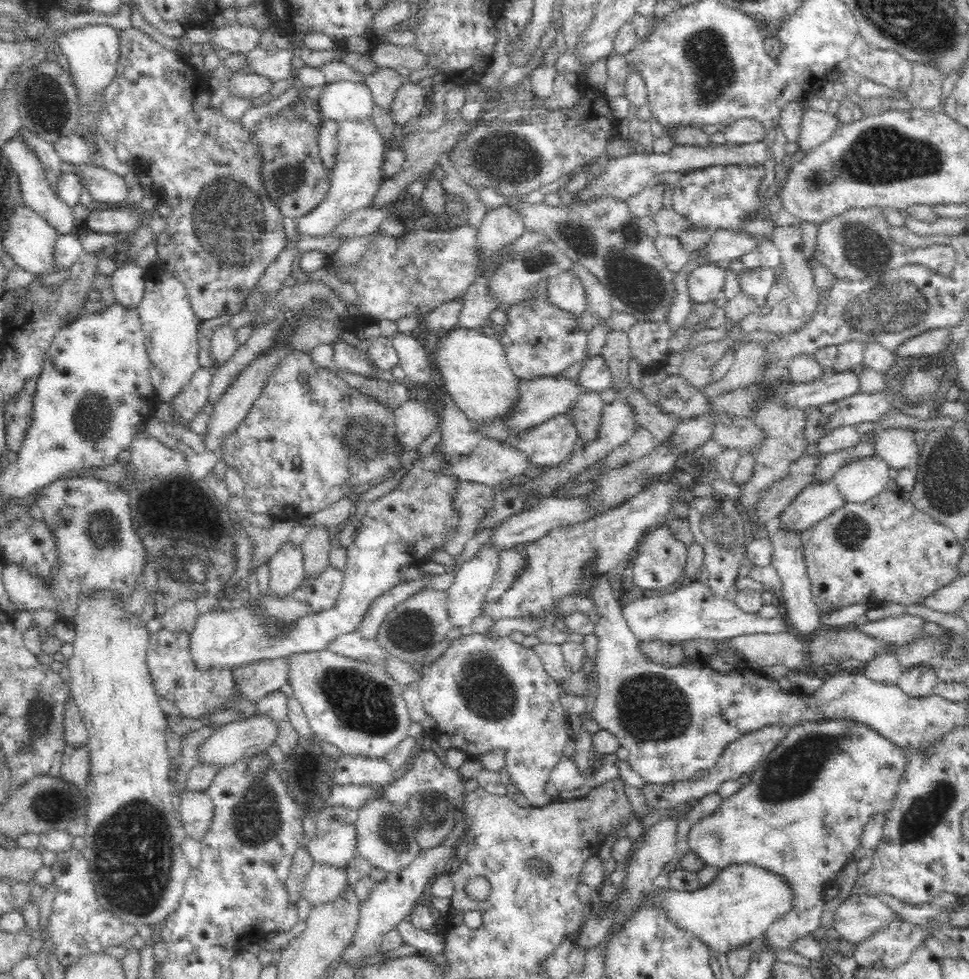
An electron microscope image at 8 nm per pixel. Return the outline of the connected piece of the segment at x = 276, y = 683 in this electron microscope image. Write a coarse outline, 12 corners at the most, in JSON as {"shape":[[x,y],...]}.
{"shape":[[280,658],[235,670],[243,696],[256,702],[286,684]]}

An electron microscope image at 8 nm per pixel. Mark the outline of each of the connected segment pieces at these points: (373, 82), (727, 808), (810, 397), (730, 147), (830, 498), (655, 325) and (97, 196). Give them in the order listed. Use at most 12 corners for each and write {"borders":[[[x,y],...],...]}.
{"borders":[[[389,67],[353,74],[371,91],[384,112],[404,84],[417,84],[438,74],[432,68],[410,71],[406,77]],[[866,725],[792,727],[688,852],[782,879],[776,947],[891,807],[900,747]],[[857,370],[823,371],[797,383],[785,396],[804,409],[860,393]],[[764,141],[674,145],[610,159],[580,199],[634,195],[664,172],[764,164]],[[810,483],[775,519],[800,533],[843,506],[832,483]],[[636,320],[628,330],[641,369],[665,359],[670,324]],[[100,164],[72,165],[96,203],[126,201],[123,178]]]}

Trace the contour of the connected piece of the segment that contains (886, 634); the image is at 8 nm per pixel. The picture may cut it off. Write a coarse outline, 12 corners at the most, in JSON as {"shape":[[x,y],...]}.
{"shape":[[900,616],[852,625],[872,638],[907,645],[924,620]]}

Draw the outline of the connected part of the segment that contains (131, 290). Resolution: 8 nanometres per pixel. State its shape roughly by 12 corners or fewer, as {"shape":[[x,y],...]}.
{"shape":[[135,262],[116,267],[110,286],[117,303],[137,307],[147,271]]}

